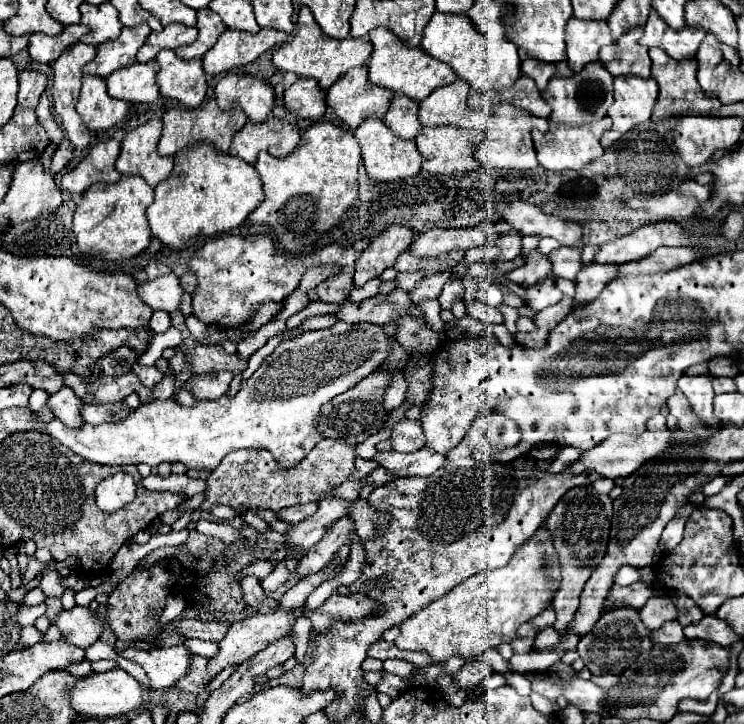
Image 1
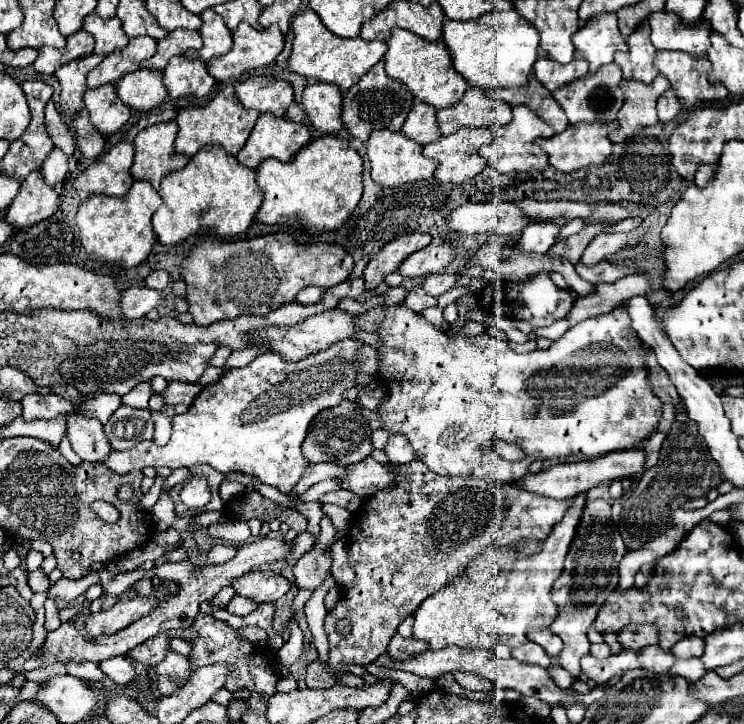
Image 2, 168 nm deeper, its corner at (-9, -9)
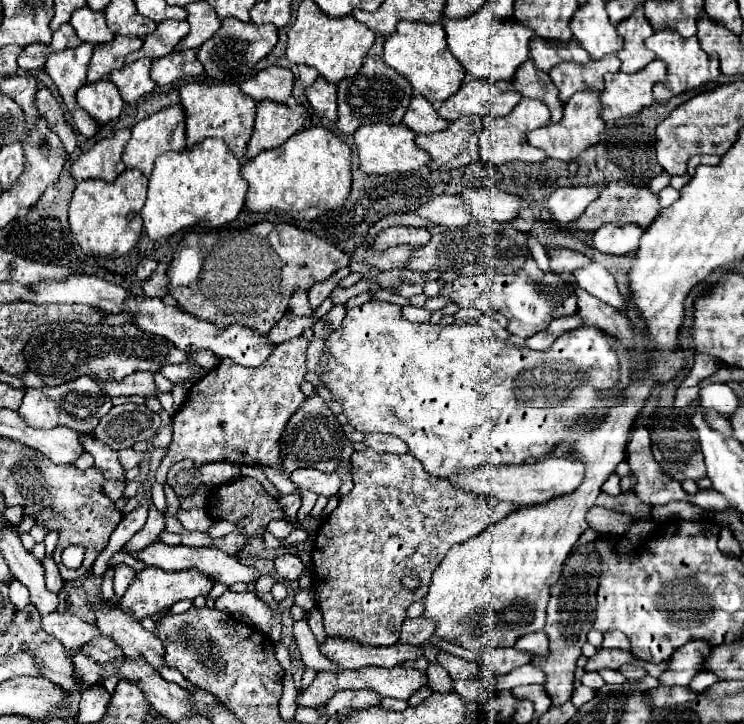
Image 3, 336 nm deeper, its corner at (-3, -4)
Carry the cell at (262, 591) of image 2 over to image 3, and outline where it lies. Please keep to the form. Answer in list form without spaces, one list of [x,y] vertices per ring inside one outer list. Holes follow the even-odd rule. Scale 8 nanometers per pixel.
[[[153,542],[149,544],[145,550],[133,554],[135,558],[143,560],[147,566],[157,566],[157,568],[165,568],[165,570],[187,570],[187,568],[195,568],[199,572],[203,572],[207,578],[211,578],[213,582],[223,582],[225,586],[233,586],[233,584],[251,584],[257,582],[261,578],[261,572],[253,566],[243,566],[235,556],[229,556],[217,548],[195,548],[195,546],[167,546],[163,542]]]

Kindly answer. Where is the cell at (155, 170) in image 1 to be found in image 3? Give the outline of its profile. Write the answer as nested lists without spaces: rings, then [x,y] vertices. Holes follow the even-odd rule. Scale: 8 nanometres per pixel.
[[[169,106],[169,108],[163,108],[155,114],[151,114],[145,120],[139,120],[133,126],[131,140],[123,152],[123,162],[127,168],[137,168],[143,172],[145,178],[151,178],[151,170],[153,170],[157,156],[171,152],[171,150],[181,152],[183,148],[185,148],[185,116],[179,106]]]

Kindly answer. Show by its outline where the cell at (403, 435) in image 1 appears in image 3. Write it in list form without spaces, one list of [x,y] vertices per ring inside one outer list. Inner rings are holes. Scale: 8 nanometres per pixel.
[[[367,434],[365,444],[373,450],[389,452],[389,454],[405,454],[407,452],[407,444],[403,440],[399,440],[395,436],[387,436],[387,434]]]

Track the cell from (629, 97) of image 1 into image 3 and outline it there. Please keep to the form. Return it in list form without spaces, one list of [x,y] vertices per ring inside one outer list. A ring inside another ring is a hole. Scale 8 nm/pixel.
[[[653,60],[637,74],[607,74],[605,76],[605,92],[601,94],[603,118],[613,122],[617,118],[625,118],[641,112],[643,108],[653,104],[653,84],[665,80],[665,64],[661,60]]]

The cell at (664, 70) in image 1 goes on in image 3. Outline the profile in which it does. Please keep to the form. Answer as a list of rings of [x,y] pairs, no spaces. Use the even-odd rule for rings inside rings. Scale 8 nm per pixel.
[[[661,30],[661,32],[655,32],[651,38],[647,38],[647,48],[653,50],[657,54],[657,58],[667,64],[667,80],[663,84],[655,84],[655,88],[653,88],[653,96],[657,102],[667,102],[669,98],[673,98],[677,94],[705,88],[705,86],[717,82],[717,78],[721,74],[717,58],[707,58],[707,54],[701,50],[695,36],[681,40],[681,36],[677,32]]]

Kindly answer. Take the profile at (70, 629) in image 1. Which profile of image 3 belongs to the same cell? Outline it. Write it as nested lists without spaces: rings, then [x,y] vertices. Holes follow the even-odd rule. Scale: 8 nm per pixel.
[[[145,568],[143,572],[137,572],[133,584],[129,586],[129,590],[123,594],[123,598],[115,604],[119,610],[131,614],[135,620],[143,620],[149,616],[159,614],[161,610],[167,610],[169,606],[173,606],[175,602],[183,600],[183,598],[197,598],[197,596],[205,596],[213,586],[213,580],[209,580],[207,576],[203,576],[201,572],[195,570],[181,570],[181,572],[167,572],[161,568]]]

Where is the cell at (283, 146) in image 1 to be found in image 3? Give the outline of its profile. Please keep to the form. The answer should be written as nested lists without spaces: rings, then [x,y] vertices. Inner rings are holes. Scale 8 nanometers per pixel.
[[[271,100],[257,104],[257,116],[251,140],[247,142],[245,158],[251,160],[263,150],[273,150],[283,146],[293,134],[303,130],[307,110],[303,106],[285,106]]]

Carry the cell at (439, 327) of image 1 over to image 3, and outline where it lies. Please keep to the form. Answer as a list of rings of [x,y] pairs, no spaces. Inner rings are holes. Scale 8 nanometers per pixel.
[[[403,306],[403,318],[411,320],[411,322],[429,322],[431,318],[431,310],[427,308],[417,308],[417,306]]]

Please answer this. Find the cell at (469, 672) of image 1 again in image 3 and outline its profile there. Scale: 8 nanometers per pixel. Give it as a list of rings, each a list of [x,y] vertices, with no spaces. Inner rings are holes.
[[[439,652],[437,662],[449,672],[453,680],[475,680],[479,676],[479,664],[477,662],[467,662],[463,658],[457,658],[447,652]]]

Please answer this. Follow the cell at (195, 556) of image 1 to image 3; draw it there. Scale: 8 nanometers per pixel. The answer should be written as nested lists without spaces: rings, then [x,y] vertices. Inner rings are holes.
[[[117,564],[115,566],[115,598],[119,598],[119,596],[125,594],[125,590],[129,588],[129,584],[133,582],[135,574],[137,572],[131,566],[127,566],[127,564]]]

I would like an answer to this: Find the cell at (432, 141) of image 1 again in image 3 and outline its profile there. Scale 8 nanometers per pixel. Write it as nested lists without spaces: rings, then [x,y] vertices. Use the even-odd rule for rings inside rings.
[[[463,116],[441,132],[417,136],[415,142],[431,156],[431,162],[427,164],[431,170],[453,170],[481,160],[477,150],[479,130],[479,116]]]

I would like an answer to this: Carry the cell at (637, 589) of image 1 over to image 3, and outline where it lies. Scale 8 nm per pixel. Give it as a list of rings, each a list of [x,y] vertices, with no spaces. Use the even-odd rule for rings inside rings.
[[[601,648],[593,658],[589,658],[587,666],[589,670],[599,670],[599,668],[621,668],[625,662],[633,660],[631,652],[625,650],[613,650],[613,648]]]

